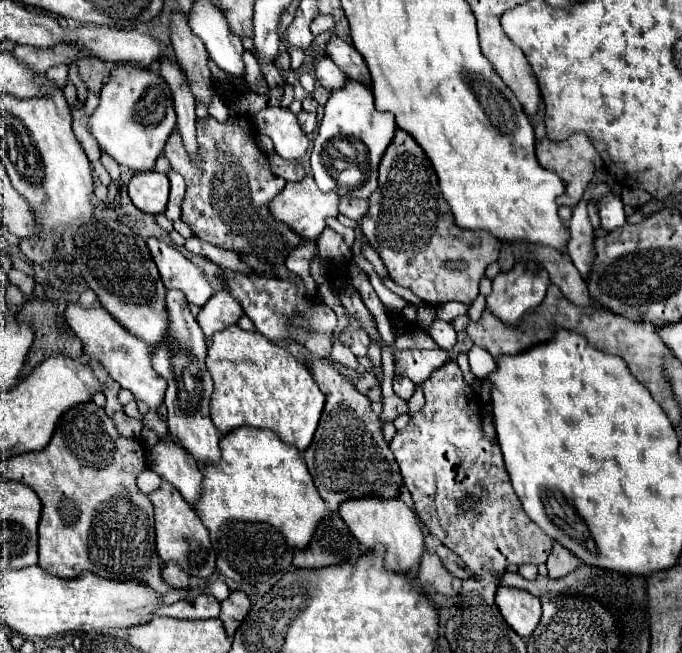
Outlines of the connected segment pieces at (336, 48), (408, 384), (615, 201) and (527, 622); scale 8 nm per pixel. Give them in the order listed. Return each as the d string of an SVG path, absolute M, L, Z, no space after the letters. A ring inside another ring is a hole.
M333 36L329 42L327 42L327 56L339 66L339 70L351 78L351 80L357 80L365 86L371 84L371 78L369 78L369 68L363 60L363 56L353 48L353 44Z
M397 376L397 378L393 380L393 390L395 390L395 394L397 394L399 398L409 400L409 398L413 396L413 392L415 392L415 384L413 384L411 380L403 378L403 376Z
M607 192L599 200L593 200L597 204L599 216L601 216L601 228L605 232L611 232L615 228L621 228L625 224L625 214L623 214L623 202L619 196Z
M501 586L497 590L495 602L499 606L501 616L505 622L521 636L529 636L539 620L541 620L541 602L537 596L525 592L525 590L515 590L515 588L505 588Z

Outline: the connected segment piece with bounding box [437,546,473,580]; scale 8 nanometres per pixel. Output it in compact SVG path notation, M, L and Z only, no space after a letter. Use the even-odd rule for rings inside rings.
M439 546L439 548L437 548L437 556L441 558L441 562L447 566L447 570L449 570L453 576L457 576L457 578L461 578L461 580L473 578L473 572L471 572L471 570L463 564L463 560L459 560L459 556L455 556L449 548Z

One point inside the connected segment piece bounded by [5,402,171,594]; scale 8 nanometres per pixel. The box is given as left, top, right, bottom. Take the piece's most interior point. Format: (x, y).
(94, 518)

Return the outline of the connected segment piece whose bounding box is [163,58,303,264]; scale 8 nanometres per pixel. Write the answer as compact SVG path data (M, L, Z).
M211 58L209 68L213 84L223 88L223 98L229 98L227 104L231 110L227 122L217 122L211 116L207 120L197 120L199 160L187 158L187 150L179 140L177 128L163 148L163 156L171 162L171 168L179 172L187 182L181 220L191 226L197 238L209 244L233 252L255 254L259 260L267 260L269 264L283 264L287 252L303 242L299 234L277 222L267 208L271 198L283 190L285 180L271 174L267 154L261 152L261 148L255 144L257 128L253 118L235 108L237 98L243 96L245 80L227 76L227 72L219 72L219 68L211 64Z

